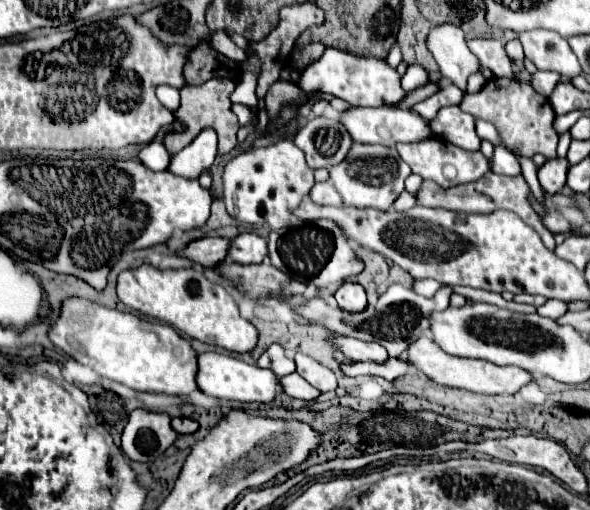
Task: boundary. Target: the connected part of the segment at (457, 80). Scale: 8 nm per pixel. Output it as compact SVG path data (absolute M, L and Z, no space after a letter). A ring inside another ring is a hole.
M441 24L429 32L427 46L435 56L443 78L453 82L467 94L467 78L481 70L477 56L467 48L461 28L453 24Z

